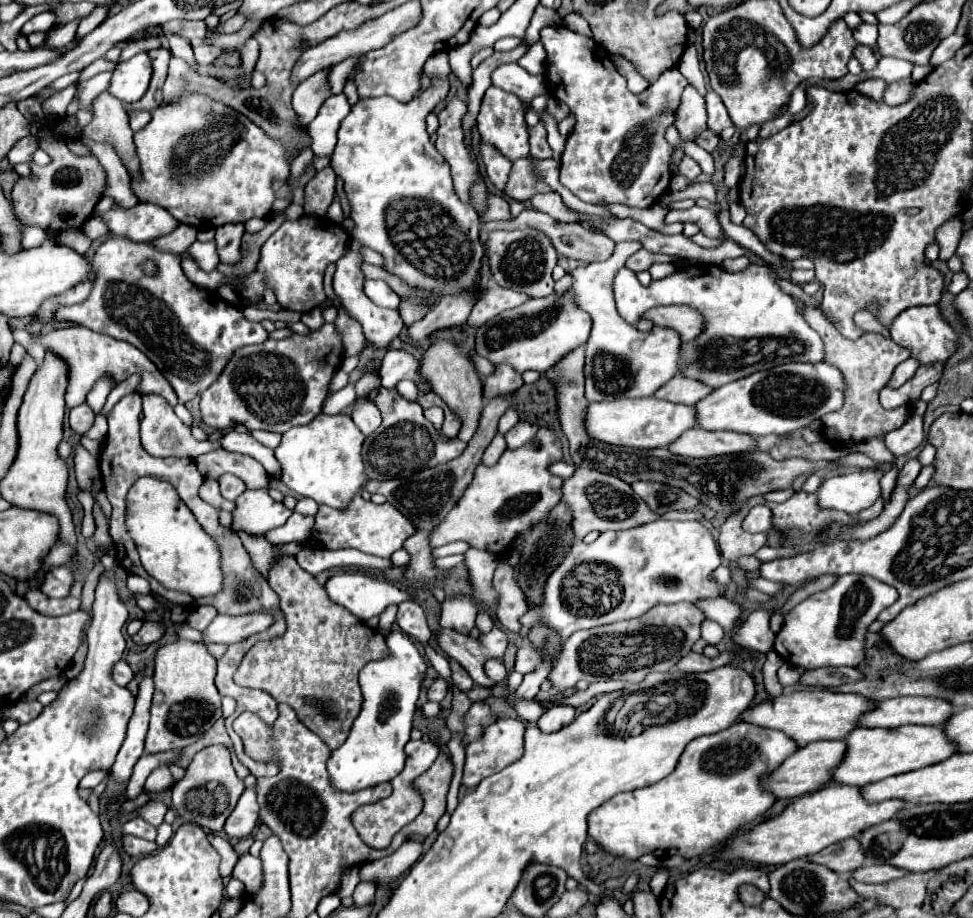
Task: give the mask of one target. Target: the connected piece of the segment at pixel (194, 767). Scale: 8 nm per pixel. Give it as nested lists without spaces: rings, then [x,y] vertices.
[[[207,746],[205,750],[197,752],[191,760],[191,766],[185,768],[185,776],[173,784],[173,808],[179,812],[179,816],[189,822],[201,826],[205,832],[217,834],[223,830],[223,824],[227,816],[233,812],[239,796],[243,794],[245,786],[243,780],[237,778],[231,756],[225,746]]]

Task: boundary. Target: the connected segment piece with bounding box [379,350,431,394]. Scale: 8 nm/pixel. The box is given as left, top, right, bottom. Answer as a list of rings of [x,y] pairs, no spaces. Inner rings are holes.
[[[389,350],[383,358],[379,378],[385,388],[395,388],[399,380],[411,380],[417,384],[419,394],[431,390],[429,382],[419,372],[419,360],[405,350]]]

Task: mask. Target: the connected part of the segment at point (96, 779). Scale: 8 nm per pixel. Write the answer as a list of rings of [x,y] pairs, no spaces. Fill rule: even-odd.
[[[105,770],[89,772],[89,774],[85,774],[85,778],[79,782],[79,788],[95,788],[105,776],[109,776],[109,772],[105,772]]]

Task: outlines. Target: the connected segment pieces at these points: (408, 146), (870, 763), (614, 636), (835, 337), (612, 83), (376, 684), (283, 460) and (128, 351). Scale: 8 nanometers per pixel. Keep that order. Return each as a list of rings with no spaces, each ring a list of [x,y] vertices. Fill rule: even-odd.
[[[433,80],[433,86],[423,90],[423,94],[415,96],[411,102],[399,102],[389,96],[359,100],[351,108],[345,122],[341,122],[337,132],[339,140],[329,164],[335,174],[341,176],[345,194],[351,202],[351,218],[355,220],[355,230],[351,236],[357,238],[363,246],[383,254],[387,272],[397,274],[419,290],[433,292],[437,298],[457,294],[461,290],[473,290],[483,258],[483,246],[479,242],[479,214],[471,204],[459,200],[455,194],[449,164],[437,152],[425,126],[425,116],[433,112],[433,108],[447,96],[447,92],[449,84],[445,80]],[[409,242],[421,242],[415,244],[415,248],[423,250],[421,262],[413,260],[413,244]]]
[[[901,726],[901,728],[857,728],[847,738],[847,754],[843,764],[833,772],[839,784],[865,786],[889,776],[905,774],[925,766],[933,766],[957,754],[957,746],[947,738],[943,726]]]
[[[691,602],[679,604],[657,604],[649,612],[639,618],[621,620],[589,630],[575,632],[567,638],[561,648],[559,660],[549,674],[551,690],[539,692],[535,702],[553,702],[565,692],[573,690],[579,680],[585,682],[601,682],[601,680],[629,680],[641,682],[651,672],[667,672],[671,670],[683,656],[691,652],[691,646],[701,636],[701,622],[705,614]]]
[[[805,308],[803,310],[805,320],[811,324],[813,330],[817,330],[821,334],[821,340],[825,342],[825,362],[837,366],[843,376],[845,376],[845,404],[839,412],[831,412],[825,414],[821,418],[825,428],[833,428],[839,434],[837,444],[845,444],[845,442],[863,442],[869,440],[873,436],[879,434],[887,434],[891,430],[897,430],[903,426],[903,422],[909,418],[909,408],[901,406],[897,410],[885,410],[879,404],[879,390],[889,382],[893,370],[897,368],[897,364],[901,364],[903,360],[909,358],[909,350],[897,346],[893,340],[869,332],[863,334],[859,340],[849,340],[845,336],[841,336],[835,326],[815,308]]]
[[[557,24],[541,30],[541,44],[547,52],[545,74],[549,90],[555,98],[563,100],[577,118],[561,156],[561,184],[586,203],[621,202],[637,208],[653,206],[669,190],[673,146],[665,140],[665,130],[675,124],[675,112],[681,104],[681,92],[687,86],[687,78],[679,72],[679,68],[665,70],[645,92],[633,94],[627,90],[625,78],[617,72],[609,54],[599,48],[593,38]]]
[[[395,648],[389,658],[369,662],[359,672],[363,690],[363,708],[353,722],[345,744],[331,752],[327,770],[331,780],[341,790],[371,788],[381,782],[391,782],[405,768],[403,746],[409,742],[411,720],[417,710],[419,690],[425,678],[425,664],[411,664],[411,648]]]
[[[317,414],[313,422],[287,430],[281,444],[275,448],[275,458],[281,464],[281,482],[295,494],[313,498],[317,504],[345,510],[369,480],[365,478],[365,464],[361,458],[363,440],[365,436],[351,418],[343,414]]]
[[[71,326],[71,328],[61,328],[61,330],[47,332],[47,334],[39,336],[39,342],[45,346],[45,350],[59,356],[69,368],[67,392],[65,392],[65,402],[67,402],[69,408],[83,404],[87,392],[93,388],[93,384],[101,376],[107,376],[115,384],[119,384],[125,378],[129,378],[131,374],[139,374],[139,378],[141,378],[135,392],[139,392],[139,394],[161,394],[171,406],[177,406],[177,394],[173,392],[171,384],[163,378],[159,368],[139,348],[135,348],[129,342],[111,338],[107,334],[97,334],[97,332],[93,332],[85,326]]]

